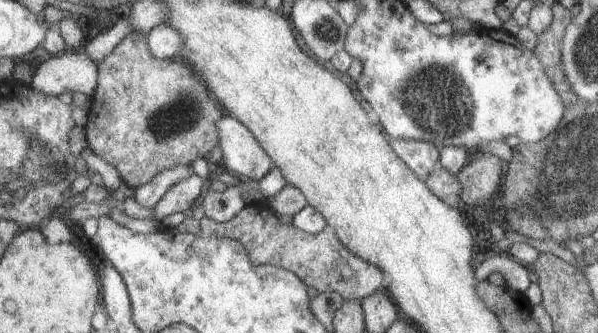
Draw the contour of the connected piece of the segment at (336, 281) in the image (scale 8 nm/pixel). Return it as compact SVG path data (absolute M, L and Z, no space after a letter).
M246 205L232 220L218 223L206 216L199 220L201 236L218 236L241 242L249 253L253 266L272 265L293 271L318 292L336 292L345 300L361 302L376 292L388 291L388 277L381 268L374 266L365 259L358 258L337 237L336 231L330 226L322 232L310 234L292 224L284 224L278 220L272 210L266 206Z

